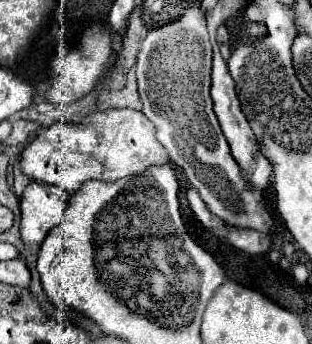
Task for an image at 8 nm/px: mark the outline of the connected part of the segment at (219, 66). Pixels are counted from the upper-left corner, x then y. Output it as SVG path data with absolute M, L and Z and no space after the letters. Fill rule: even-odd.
M217 44L213 48L213 72L211 72L211 96L213 96L213 104L215 104L215 114L219 118L219 124L221 124L221 130L229 142L229 148L231 148L231 156L235 158L235 162L239 164L245 180L249 184L253 184L257 190L265 190L267 184L269 184L269 176L271 176L271 164L265 162L265 156L259 152L259 144L253 136L253 130L249 128L247 124L247 118L243 116L241 112L241 106L239 106L239 100L237 100L237 94L235 94L235 84L233 84L233 78L227 70L227 62L221 58L221 54L217 52Z

